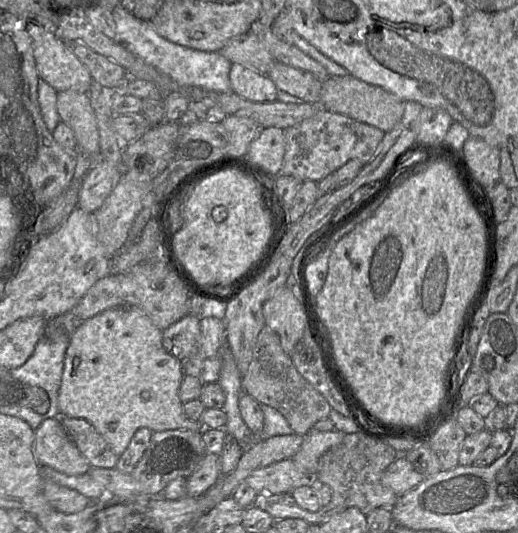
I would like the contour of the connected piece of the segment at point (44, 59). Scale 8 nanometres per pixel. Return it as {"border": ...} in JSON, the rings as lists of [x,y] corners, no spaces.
{"border":[[[26,23],[39,78],[57,92],[73,90],[88,93],[93,79],[87,68],[50,30]]]}

